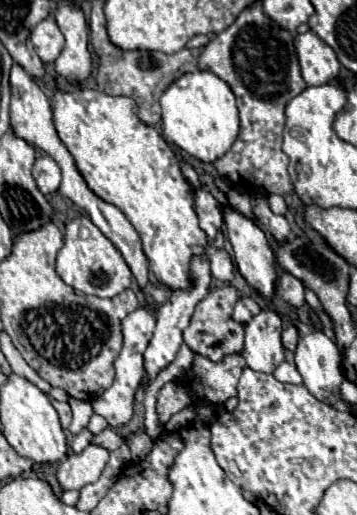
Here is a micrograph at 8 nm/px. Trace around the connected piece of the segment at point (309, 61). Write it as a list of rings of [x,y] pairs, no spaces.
[[[311,30],[295,36],[295,48],[307,86],[321,86],[339,76],[341,62],[337,60],[333,48],[321,42]]]

